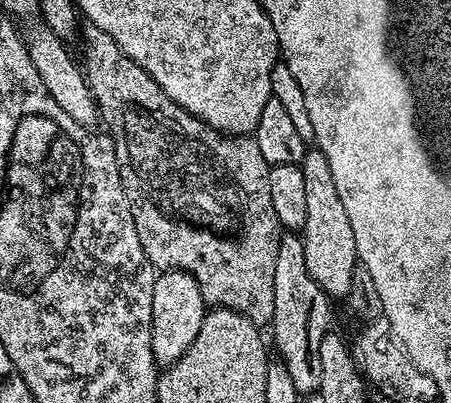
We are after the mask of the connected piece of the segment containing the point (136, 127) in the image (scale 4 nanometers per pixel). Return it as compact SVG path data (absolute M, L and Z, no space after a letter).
M92 25L86 26L85 31L85 59L83 58L83 70L85 78L89 80L89 90L97 99L97 110L103 123L106 123L108 134L113 136L115 145L115 161L119 165L119 177L123 181L123 193L127 193L127 205L131 205L131 217L135 221L135 233L139 233L139 245L143 245L143 253L147 253L154 268L161 271L185 271L199 285L203 293L203 301L213 309L226 307L232 311L238 311L240 315L246 315L250 321L258 325L265 325L272 320L275 313L275 257L279 253L279 241L283 228L275 217L275 205L271 202L271 177L269 176L269 163L263 161L263 152L259 150L256 138L249 135L223 135L211 125L207 125L202 119L196 119L189 115L187 109L183 109L159 85L155 85L152 77L103 29Z

